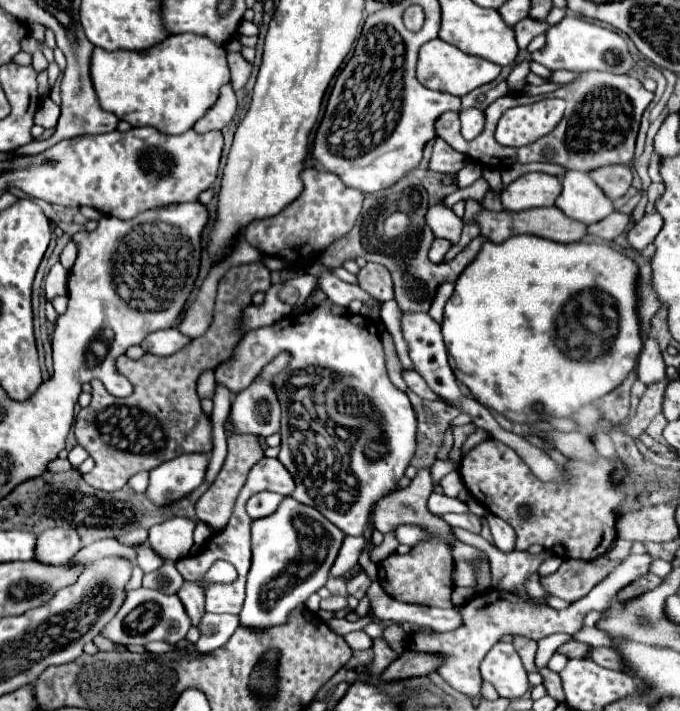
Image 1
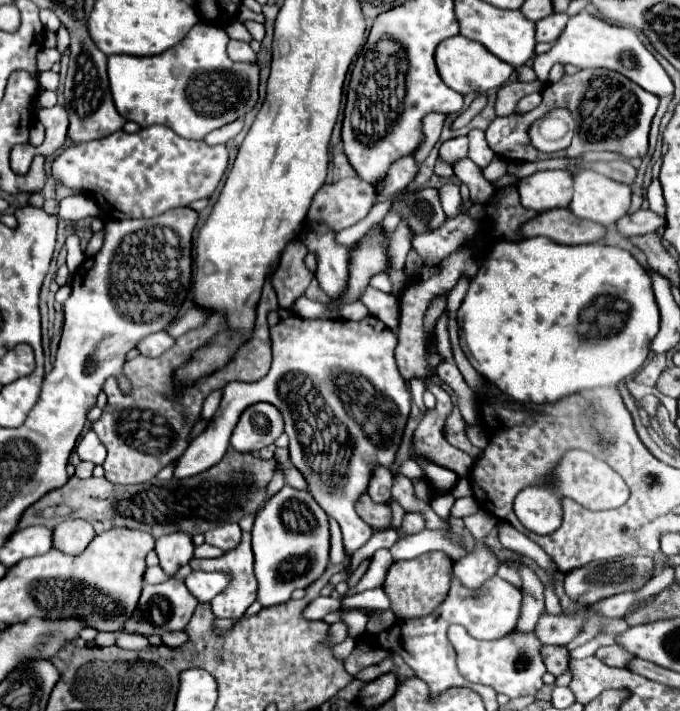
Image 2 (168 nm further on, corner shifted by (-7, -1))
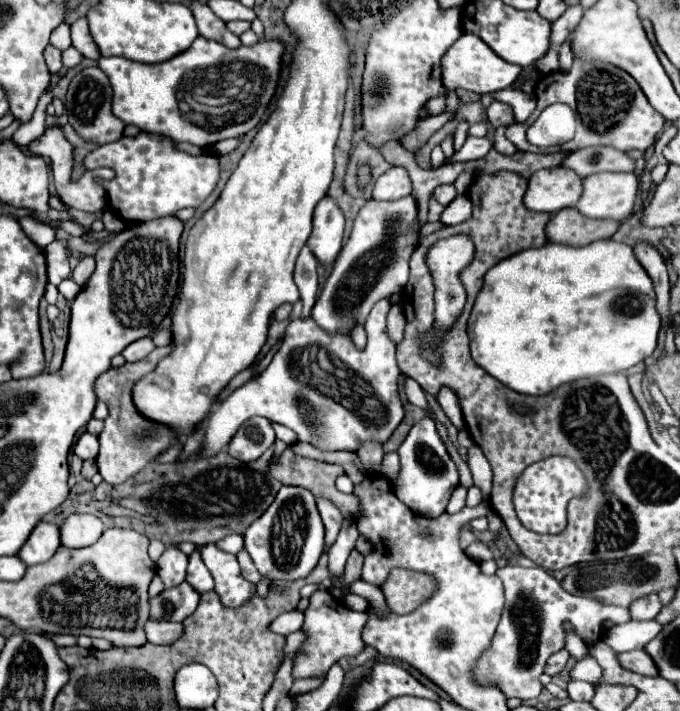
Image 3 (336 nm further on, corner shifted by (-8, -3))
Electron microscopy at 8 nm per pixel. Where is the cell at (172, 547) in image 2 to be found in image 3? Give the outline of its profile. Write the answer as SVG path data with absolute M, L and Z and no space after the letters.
M168 546L164 550L156 566L166 588L174 588L186 580L186 564L188 564L188 556L182 554L178 548Z

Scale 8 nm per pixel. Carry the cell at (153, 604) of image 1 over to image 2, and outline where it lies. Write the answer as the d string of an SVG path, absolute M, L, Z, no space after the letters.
M169 578L167 582L161 584L145 584L139 606L135 608L135 614L127 618L127 626L123 626L125 634L163 634L163 632L173 632L173 630L185 630L187 622L191 620L191 614L197 608L197 600L191 598L189 590L181 580Z

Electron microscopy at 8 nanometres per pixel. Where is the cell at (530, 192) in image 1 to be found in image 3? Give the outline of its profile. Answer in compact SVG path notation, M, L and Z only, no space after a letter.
M570 168L538 170L530 176L524 204L536 212L558 212L574 206L582 196L582 178Z

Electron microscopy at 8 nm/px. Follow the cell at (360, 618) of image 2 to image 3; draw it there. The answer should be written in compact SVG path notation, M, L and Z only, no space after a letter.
M316 590L310 596L310 604L304 610L304 624L302 632L306 634L306 640L298 648L298 654L294 658L292 666L292 678L324 678L326 672L334 662L338 662L342 656L356 656L362 652L362 628L366 624L368 616L366 612L354 612L346 608L340 600L328 594L328 590Z

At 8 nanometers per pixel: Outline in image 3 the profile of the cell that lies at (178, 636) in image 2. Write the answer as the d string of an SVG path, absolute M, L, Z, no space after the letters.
M148 620L144 630L146 630L148 642L152 642L152 644L172 644L182 636L184 626L176 624L176 622L166 622L166 620Z

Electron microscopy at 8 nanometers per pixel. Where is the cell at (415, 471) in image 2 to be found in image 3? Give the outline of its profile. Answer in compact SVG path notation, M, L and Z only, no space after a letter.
M388 452L382 460L382 474L388 478L388 480L394 480L394 476L398 476L400 472L400 460L398 460L398 454L396 452Z

